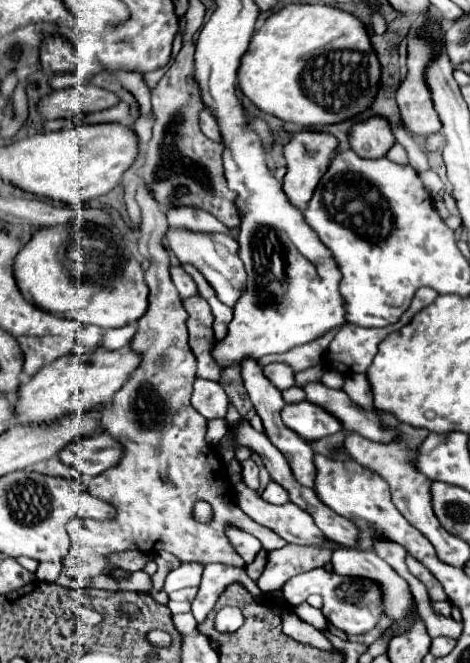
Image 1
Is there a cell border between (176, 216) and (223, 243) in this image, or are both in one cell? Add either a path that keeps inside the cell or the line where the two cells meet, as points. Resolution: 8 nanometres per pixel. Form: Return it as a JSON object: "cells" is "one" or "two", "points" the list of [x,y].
{"cells":"two","points":[[169,227],[183,227],[189,230],[194,230],[196,233],[229,233]]}

